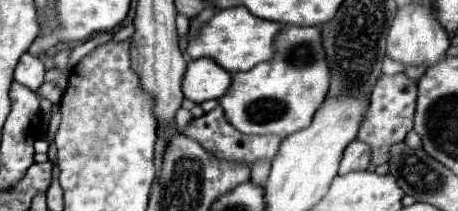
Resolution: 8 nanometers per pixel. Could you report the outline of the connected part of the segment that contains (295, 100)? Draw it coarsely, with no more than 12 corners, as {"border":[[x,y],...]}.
{"border":[[319,27],[277,53],[219,99],[247,135],[305,129],[329,89]]}

